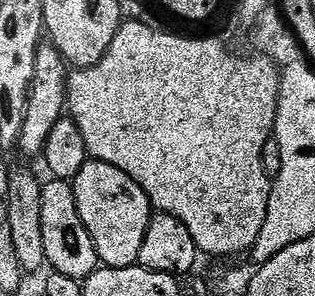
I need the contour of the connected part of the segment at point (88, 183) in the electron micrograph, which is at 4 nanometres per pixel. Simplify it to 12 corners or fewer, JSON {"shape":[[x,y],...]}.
{"shape":[[94,158],[73,187],[100,265],[138,265],[153,215],[129,174]]}

